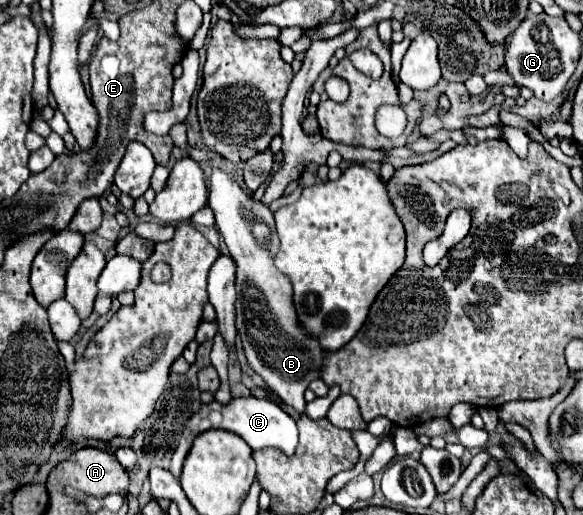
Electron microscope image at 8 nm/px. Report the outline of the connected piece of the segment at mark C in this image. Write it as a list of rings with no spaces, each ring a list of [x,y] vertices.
[[[232,397],[228,405],[222,405],[218,401],[212,401],[208,405],[202,405],[198,413],[192,415],[192,419],[188,421],[180,445],[172,455],[172,465],[170,465],[170,473],[178,479],[180,471],[182,471],[182,463],[184,457],[194,441],[196,435],[200,435],[202,431],[208,429],[226,429],[232,431],[236,435],[240,435],[252,449],[262,449],[262,447],[278,447],[282,449],[286,455],[292,455],[298,443],[298,429],[296,429],[296,421],[286,415],[276,403],[268,401],[268,399],[258,399],[258,397]]]

